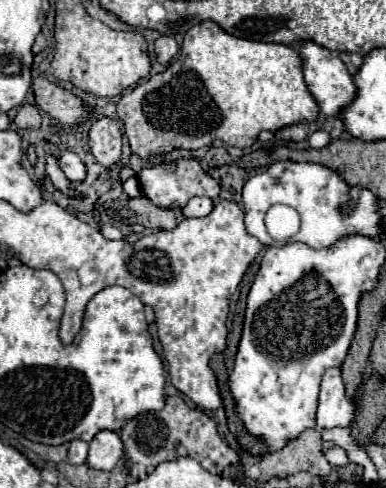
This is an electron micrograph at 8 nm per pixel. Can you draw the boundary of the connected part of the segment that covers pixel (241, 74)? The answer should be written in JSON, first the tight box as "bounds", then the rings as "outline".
{"bounds":[118,21,318,159],"outline":[[[212,21],[194,25],[184,35],[180,57],[164,73],[150,77],[120,99],[118,115],[124,121],[130,149],[142,159],[164,155],[172,149],[196,151],[214,141],[244,149],[256,141],[260,131],[278,131],[296,123],[314,123],[318,119],[318,105],[304,83],[302,69],[302,55],[290,45],[236,39]]]}

